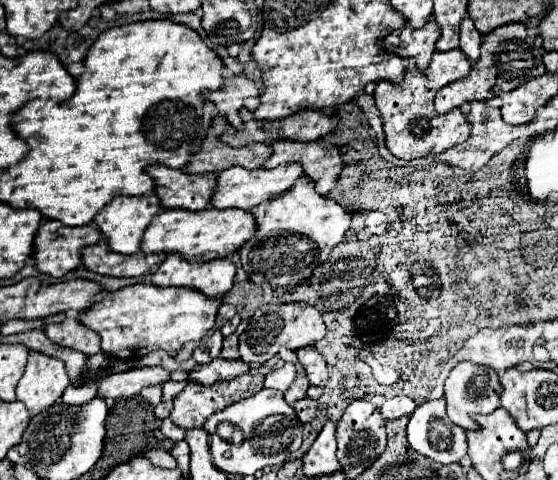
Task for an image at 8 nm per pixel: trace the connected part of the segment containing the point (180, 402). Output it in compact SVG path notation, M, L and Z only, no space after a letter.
M240 375L232 381L218 381L210 387L206 385L198 385L198 383L188 383L184 387L184 391L174 399L174 409L170 413L170 419L182 427L182 429L194 429L194 427L204 427L204 423L208 421L210 415L222 411L224 407L236 403L236 401L242 401L254 393L258 393L260 389L264 387L264 375Z

